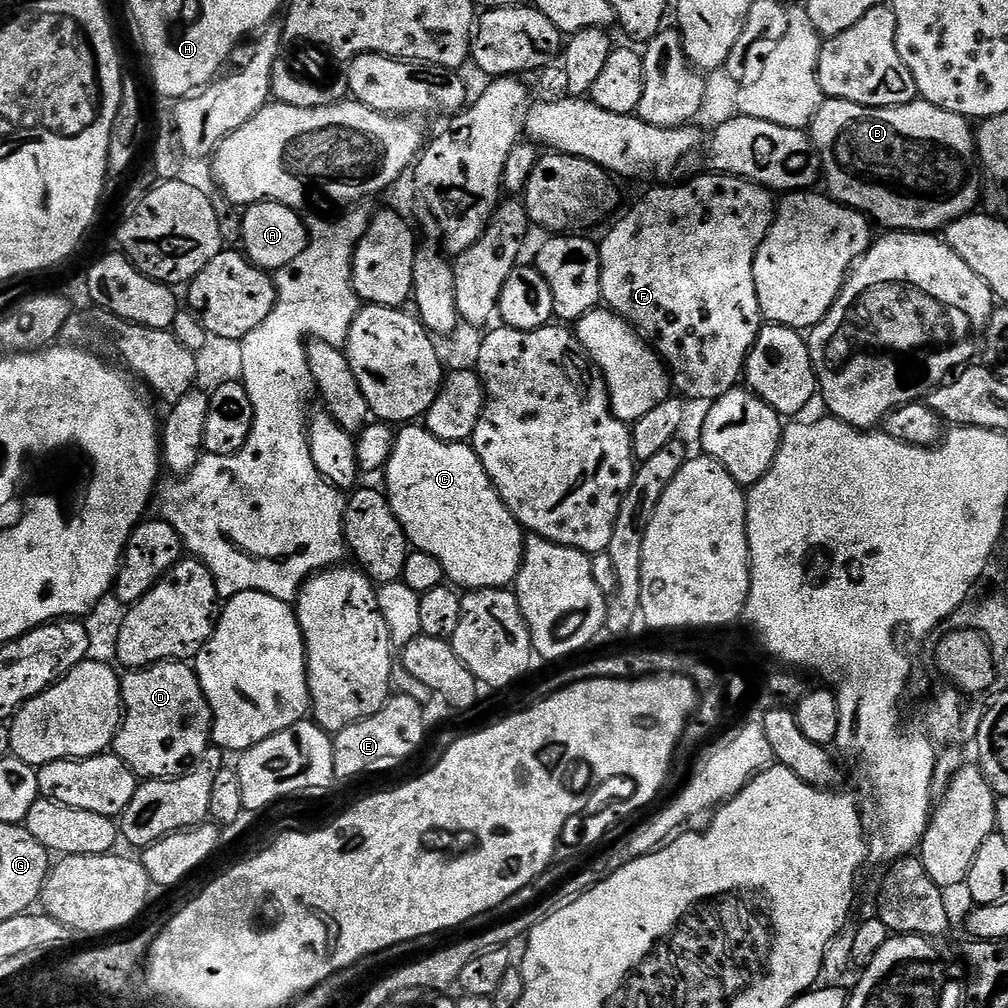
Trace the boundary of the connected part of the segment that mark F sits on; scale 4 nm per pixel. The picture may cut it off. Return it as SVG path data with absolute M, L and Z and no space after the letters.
M703 174L688 180L685 184L676 184L673 188L668 186L656 186L653 192L648 192L612 229L608 237L599 241L600 269L602 270L602 290L600 291L603 303L612 309L651 345L653 351L667 365L674 388L681 397L692 400L708 400L715 402L721 396L737 387L741 383L746 372L748 352L754 346L756 336L762 327L762 317L758 306L758 294L754 286L754 258L758 254L758 246L766 238L766 234L772 229L774 219L773 193L761 184L755 184L744 180L740 176L725 176L723 174Z

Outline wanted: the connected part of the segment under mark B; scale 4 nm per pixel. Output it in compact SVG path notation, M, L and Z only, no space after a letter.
M828 98L811 122L810 135L820 156L823 183L828 183L827 195L833 200L864 213L884 230L936 234L958 218L977 211L976 203L982 200L976 132L968 124L969 117L942 110L923 98L897 108L867 108Z

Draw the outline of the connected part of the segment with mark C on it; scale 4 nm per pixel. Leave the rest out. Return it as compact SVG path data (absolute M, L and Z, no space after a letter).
M424 426L401 427L392 457L388 460L386 475L386 495L409 545L417 552L434 554L434 558L442 562L445 577L457 589L507 589L515 581L524 562L526 532L517 522L516 515L504 504L504 499L496 493L471 443L452 444L449 440L440 440Z

